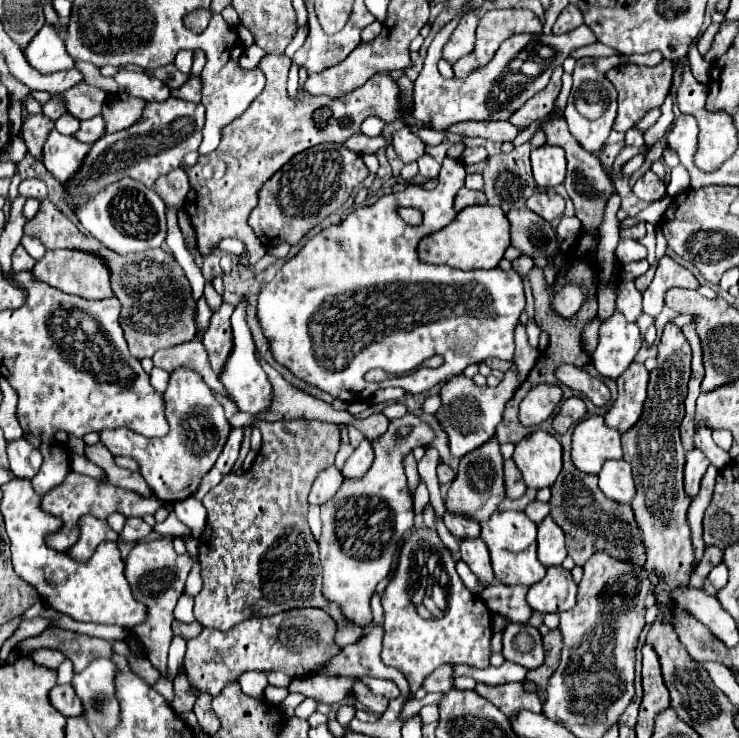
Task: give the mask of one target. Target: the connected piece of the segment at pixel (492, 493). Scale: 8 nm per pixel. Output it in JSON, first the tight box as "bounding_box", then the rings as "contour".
{"bounding_box":[445,438,505,522],"contour":[[[493,438],[487,446],[481,446],[479,450],[473,450],[471,454],[461,458],[457,478],[453,480],[445,506],[451,514],[463,514],[477,522],[489,520],[489,516],[497,510],[497,506],[505,498],[505,482],[503,482],[503,456],[499,452],[499,442]]]}

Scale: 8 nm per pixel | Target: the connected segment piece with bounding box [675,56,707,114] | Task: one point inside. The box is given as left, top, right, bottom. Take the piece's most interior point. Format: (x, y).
(691, 95)

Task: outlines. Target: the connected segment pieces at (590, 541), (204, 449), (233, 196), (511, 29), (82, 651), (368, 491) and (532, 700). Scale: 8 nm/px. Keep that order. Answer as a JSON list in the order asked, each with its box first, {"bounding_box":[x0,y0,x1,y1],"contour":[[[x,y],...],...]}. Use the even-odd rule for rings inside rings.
[{"bounding_box":[549,450,645,566],"contour":[[[569,450],[565,452],[563,472],[551,486],[549,504],[551,504],[551,518],[563,528],[569,556],[575,560],[577,566],[583,566],[589,560],[589,556],[599,550],[607,550],[615,558],[633,560],[639,566],[645,564],[645,550],[641,534],[635,526],[635,518],[631,514],[631,506],[607,500],[597,486],[597,476],[579,472],[569,458]]]},{"bounding_box":[101,368,231,502],"contour":[[[177,368],[171,372],[169,386],[163,392],[165,418],[169,432],[163,438],[145,438],[127,428],[107,428],[101,432],[101,442],[113,456],[129,456],[139,462],[139,470],[153,494],[163,502],[179,502],[193,496],[199,488],[203,474],[211,470],[221,454],[231,424],[223,414],[223,406],[217,402],[211,388],[203,382],[199,372],[189,368]]]},{"bounding_box":[183,54,427,264],"contour":[[[267,54],[261,58],[257,68],[265,74],[267,84],[263,92],[255,98],[249,110],[235,122],[223,128],[223,138],[217,150],[201,156],[195,166],[185,166],[189,176],[189,186],[193,192],[187,194],[183,210],[189,214],[195,236],[197,250],[203,256],[213,254],[223,238],[239,238],[247,246],[247,256],[255,264],[267,250],[247,224],[251,210],[257,206],[257,192],[261,186],[283,168],[295,154],[323,144],[323,142],[345,142],[349,136],[359,132],[361,122],[367,116],[379,116],[387,124],[403,118],[407,126],[427,128],[421,120],[413,118],[413,112],[405,112],[401,102],[401,90],[393,78],[387,74],[371,76],[363,86],[351,90],[339,98],[313,96],[299,90],[293,100],[287,94],[287,78],[292,61],[285,54]]]},{"bounding_box":[453,10,541,78],"contour":[[[491,10],[487,12],[477,28],[477,42],[471,54],[463,56],[453,64],[455,78],[465,78],[471,74],[471,70],[485,66],[501,42],[511,38],[513,34],[539,34],[541,32],[541,20],[531,10]]]},{"bounding_box":[15,628,113,672],"contour":[[[65,628],[43,630],[39,636],[25,638],[15,646],[19,656],[27,656],[33,650],[41,650],[41,648],[53,648],[63,652],[73,662],[75,672],[81,672],[83,668],[87,668],[95,658],[109,658],[113,654],[111,642],[85,636],[79,632],[71,632]]]},{"bounding_box":[319,414,433,628],"contour":[[[413,414],[391,420],[385,438],[373,440],[371,444],[375,452],[371,470],[359,482],[343,482],[335,498],[321,508],[323,532],[319,552],[323,566],[323,594],[331,602],[341,604],[343,612],[363,628],[367,628],[373,620],[369,600],[377,584],[389,574],[391,560],[403,532],[413,526],[413,500],[407,490],[403,458],[417,446],[427,448],[433,440],[433,428]],[[407,424],[413,428],[411,434],[397,440],[397,430]]]},{"bounding_box":[475,682,541,716],"contour":[[[521,682],[507,683],[500,686],[490,686],[477,683],[475,690],[493,702],[505,716],[515,714],[515,710],[531,710],[531,712],[541,712],[541,702],[535,692],[525,692]]]}]

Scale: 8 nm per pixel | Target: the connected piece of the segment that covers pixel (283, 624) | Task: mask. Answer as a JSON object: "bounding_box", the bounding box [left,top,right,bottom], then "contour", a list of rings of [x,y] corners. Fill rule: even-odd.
{"bounding_box":[185,608,341,694],"contour":[[[295,608],[269,618],[249,618],[227,632],[203,628],[203,632],[187,642],[185,670],[187,678],[199,690],[219,694],[227,682],[239,678],[247,670],[283,672],[289,678],[309,678],[325,668],[341,646],[335,644],[335,620],[321,608]]]}

